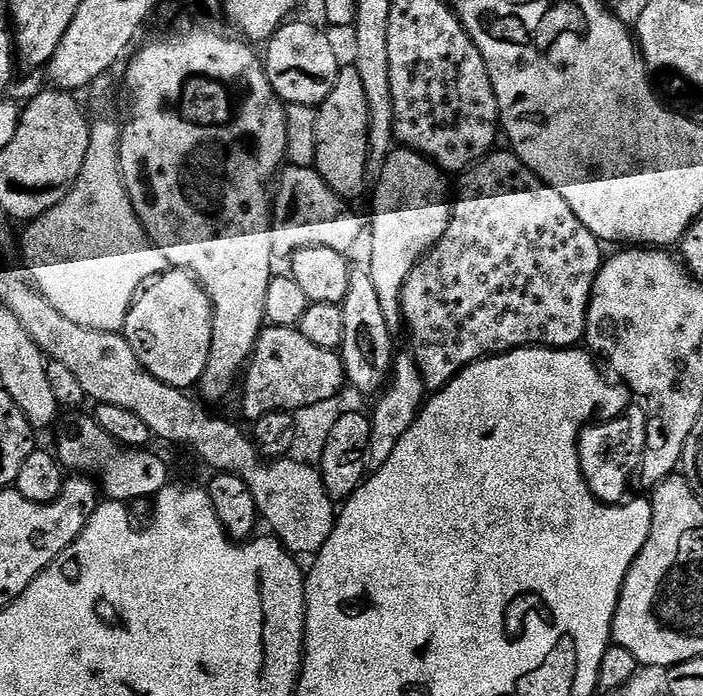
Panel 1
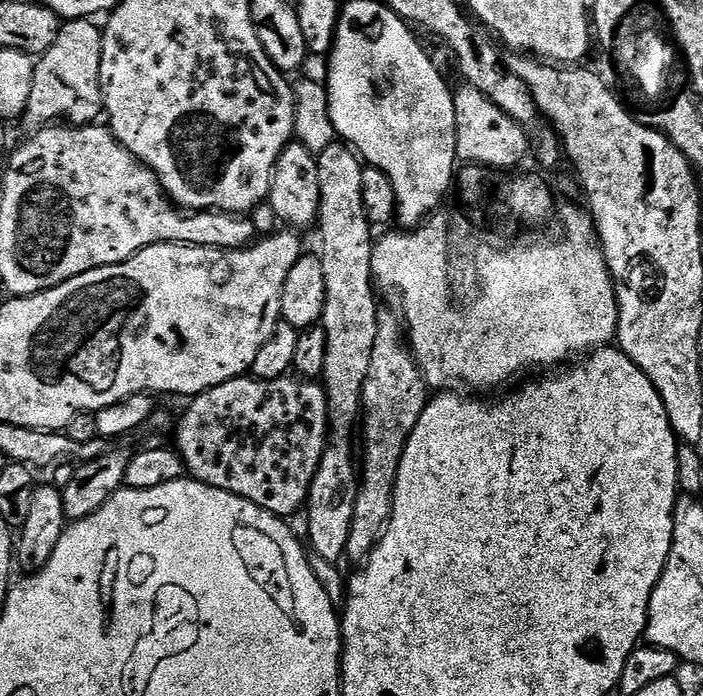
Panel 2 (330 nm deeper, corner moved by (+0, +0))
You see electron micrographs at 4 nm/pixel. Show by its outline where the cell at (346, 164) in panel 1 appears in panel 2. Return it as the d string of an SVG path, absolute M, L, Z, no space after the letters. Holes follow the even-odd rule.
M337 142L326 146L326 150L322 150L317 155L318 162L318 182L320 183L320 215L318 217L318 229L320 228L320 244L324 247L324 252L320 256L322 262L322 270L326 273L326 306L324 307L324 318L322 327L326 330L326 366L324 367L324 375L322 383L324 393L328 399L328 441L324 447L322 454L322 462L318 462L318 470L314 474L314 482L308 491L308 503L306 505L306 513L308 512L308 540L307 543L312 543L311 551L318 558L326 558L326 562L336 564L345 559L344 551L346 550L346 542L350 542L350 526L354 522L354 502L356 501L356 490L358 487L358 464L357 461L352 461L352 431L357 431L358 421L362 416L362 401L364 398L364 383L366 382L366 374L370 374L370 358L374 354L374 338L378 338L378 318L380 312L376 308L376 292L374 287L374 277L372 275L372 250L374 247L374 225L368 221L368 206L366 203L366 168L359 156L349 145L343 142Z

